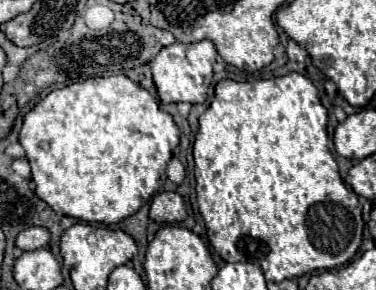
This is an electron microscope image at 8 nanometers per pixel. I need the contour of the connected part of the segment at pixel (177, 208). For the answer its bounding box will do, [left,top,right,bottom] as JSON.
[150,192,188,224]

